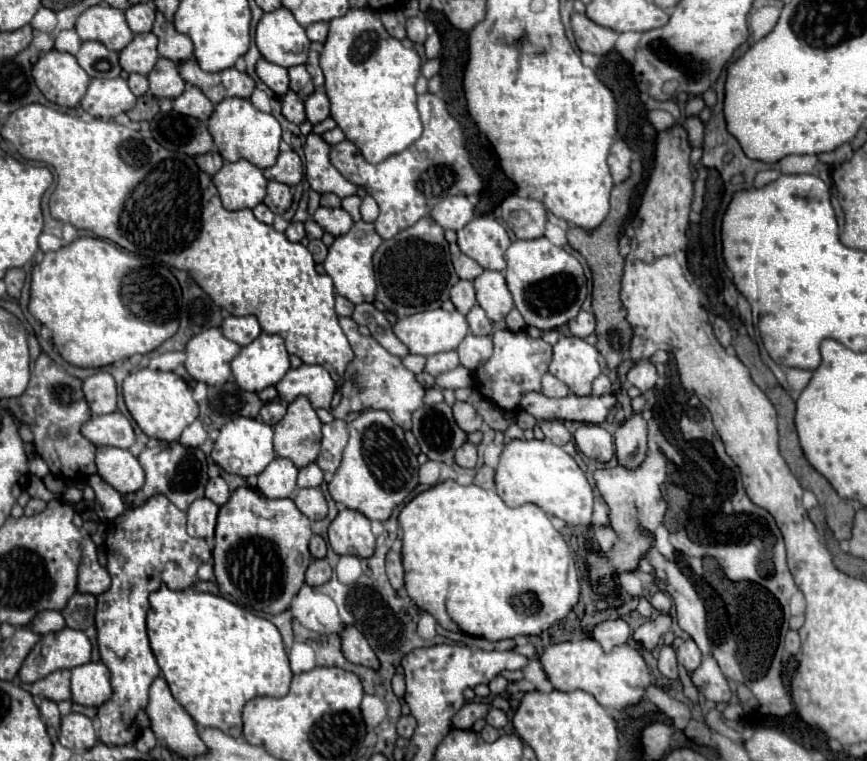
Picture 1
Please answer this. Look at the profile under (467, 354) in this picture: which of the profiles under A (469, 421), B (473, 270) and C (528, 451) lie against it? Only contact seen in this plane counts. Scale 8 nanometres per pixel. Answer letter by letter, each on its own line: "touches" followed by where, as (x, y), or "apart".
A: apart
B: apart
C: apart

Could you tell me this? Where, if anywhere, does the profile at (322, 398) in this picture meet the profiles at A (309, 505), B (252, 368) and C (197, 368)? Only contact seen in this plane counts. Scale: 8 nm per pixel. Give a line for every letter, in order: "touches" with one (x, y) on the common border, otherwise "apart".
A: apart
B: touches (281, 377)
C: apart

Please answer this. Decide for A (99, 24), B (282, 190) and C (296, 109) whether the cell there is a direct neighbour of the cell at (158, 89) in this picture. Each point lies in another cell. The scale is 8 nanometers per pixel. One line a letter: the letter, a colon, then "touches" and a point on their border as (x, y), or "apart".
A: apart
B: apart
C: apart

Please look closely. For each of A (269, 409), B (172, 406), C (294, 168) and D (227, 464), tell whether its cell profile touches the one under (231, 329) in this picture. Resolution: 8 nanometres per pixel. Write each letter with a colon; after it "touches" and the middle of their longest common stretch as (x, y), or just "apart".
A: apart
B: apart
C: apart
D: apart

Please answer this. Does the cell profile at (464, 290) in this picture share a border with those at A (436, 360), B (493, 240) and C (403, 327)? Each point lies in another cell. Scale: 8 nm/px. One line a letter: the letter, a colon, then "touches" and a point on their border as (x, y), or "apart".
A: apart
B: apart
C: touches (459, 311)

